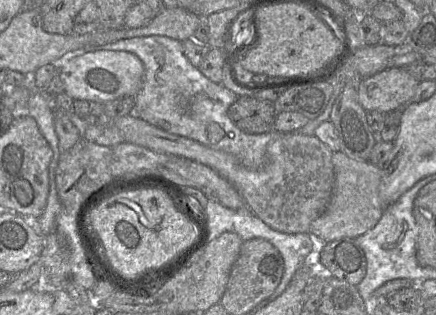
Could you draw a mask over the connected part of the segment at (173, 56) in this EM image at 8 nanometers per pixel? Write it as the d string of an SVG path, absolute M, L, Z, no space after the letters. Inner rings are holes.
M151 35L121 39L105 45L69 51L51 64L62 67L69 59L96 50L127 51L135 54L142 61L143 84L135 97L135 105L129 115L137 115L169 133L233 154L251 170L266 167L268 143L276 137L284 136L284 132L273 129L261 134L248 134L239 129L227 114L229 106L239 98L239 95L222 83L215 83L205 77L185 56L182 41L174 38Z

